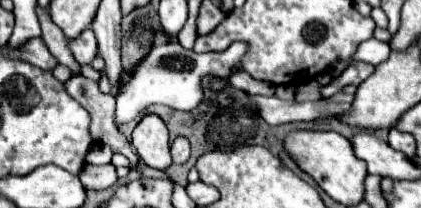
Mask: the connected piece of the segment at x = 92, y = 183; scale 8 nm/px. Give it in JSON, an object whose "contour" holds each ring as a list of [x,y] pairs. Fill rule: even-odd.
{"contour":[[[87,165],[81,175],[79,175],[81,183],[85,189],[107,189],[111,185],[117,183],[117,173],[115,167],[109,165]]]}

